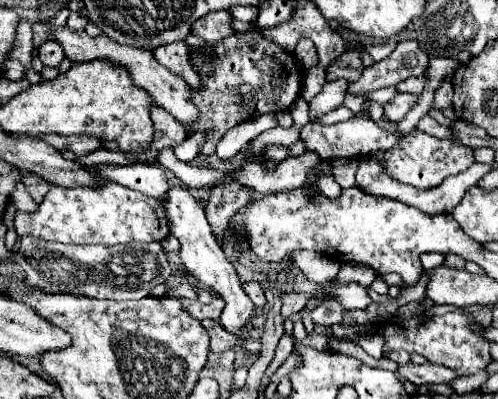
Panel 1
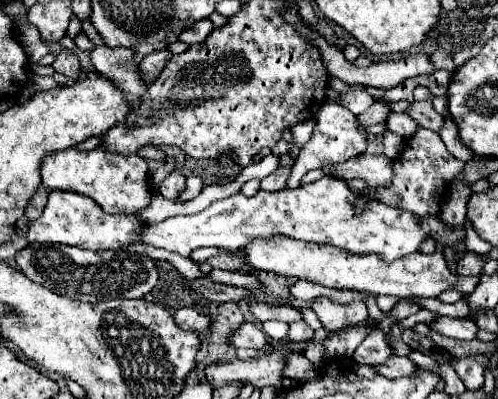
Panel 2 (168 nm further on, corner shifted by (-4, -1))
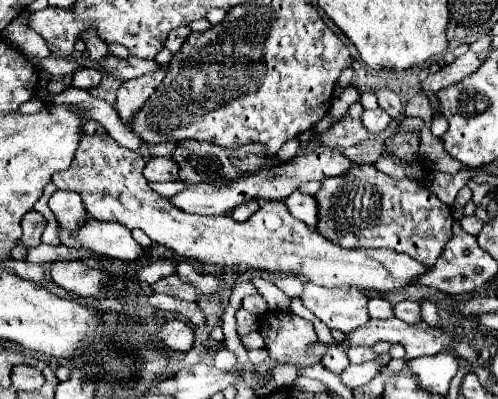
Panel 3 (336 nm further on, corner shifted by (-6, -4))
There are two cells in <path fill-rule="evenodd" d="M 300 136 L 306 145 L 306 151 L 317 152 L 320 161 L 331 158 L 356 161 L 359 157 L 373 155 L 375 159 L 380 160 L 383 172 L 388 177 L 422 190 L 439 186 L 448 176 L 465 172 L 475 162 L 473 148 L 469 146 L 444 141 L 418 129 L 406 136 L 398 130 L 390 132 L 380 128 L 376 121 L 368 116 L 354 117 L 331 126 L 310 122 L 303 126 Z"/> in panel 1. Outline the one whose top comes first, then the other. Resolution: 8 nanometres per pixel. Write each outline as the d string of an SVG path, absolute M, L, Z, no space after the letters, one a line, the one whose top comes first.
M368 116L354 117L331 126L310 122L303 126L300 136L301 140L304 140L304 145L306 145L306 151L317 152L320 161L330 160L331 158L345 158L356 161L359 157L373 155L375 151L393 148L405 138L405 135L400 134L398 130L390 132L390 130L380 128L376 121L371 120Z
M415 129L393 148L373 152L373 157L380 160L383 172L388 177L426 190L439 186L448 176L460 174L470 168L470 165L475 162L472 150L473 148L469 146L444 141L425 131Z

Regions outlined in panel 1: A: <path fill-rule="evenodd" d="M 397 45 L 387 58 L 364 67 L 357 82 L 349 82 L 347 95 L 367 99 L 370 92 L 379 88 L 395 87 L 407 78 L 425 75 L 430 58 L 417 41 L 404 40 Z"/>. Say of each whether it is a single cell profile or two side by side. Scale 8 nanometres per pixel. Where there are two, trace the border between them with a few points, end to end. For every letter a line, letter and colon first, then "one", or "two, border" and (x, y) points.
A: one

